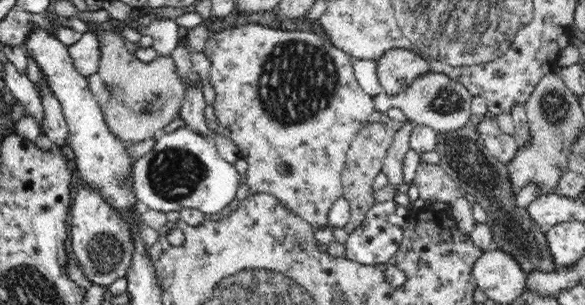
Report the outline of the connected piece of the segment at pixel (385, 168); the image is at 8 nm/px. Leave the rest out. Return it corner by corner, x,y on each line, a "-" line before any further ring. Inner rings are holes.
408,120
402,124
402,128
396,132
394,136
394,144
390,146
390,150
386,152
384,160
382,160
382,172
388,178
388,184
400,186
404,182
404,172
402,172
402,162
404,156
412,150
410,148
410,132
414,130
414,124

